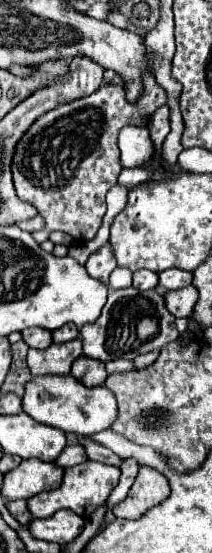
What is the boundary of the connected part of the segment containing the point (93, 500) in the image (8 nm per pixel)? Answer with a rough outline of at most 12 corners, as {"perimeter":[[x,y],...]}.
{"perimeter":[[87,460],[65,470],[59,488],[27,500],[35,518],[57,510],[91,516],[121,470]]}

